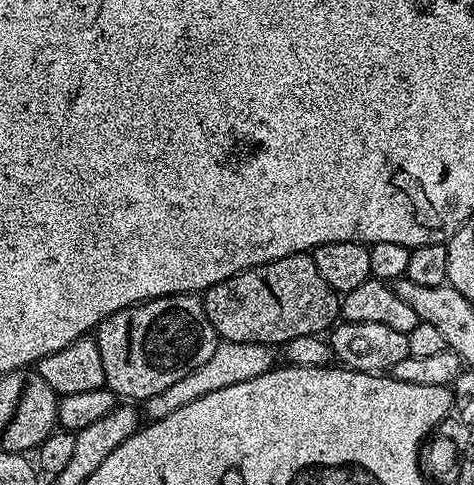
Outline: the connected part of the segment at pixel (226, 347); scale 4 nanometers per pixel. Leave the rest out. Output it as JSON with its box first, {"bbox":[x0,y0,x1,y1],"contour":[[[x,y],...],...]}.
{"bbox":[145,341,275,422],"contour":[[[219,341],[218,347],[200,364],[200,368],[190,370],[188,376],[180,376],[176,384],[164,388],[164,392],[156,392],[156,396],[145,399],[147,419],[150,422],[160,420],[164,416],[172,416],[184,404],[192,404],[192,400],[200,400],[200,396],[208,396],[208,392],[220,392],[220,388],[232,388],[232,384],[244,384],[247,376],[255,378],[268,372],[275,365],[274,354],[264,342],[224,342]]]}

